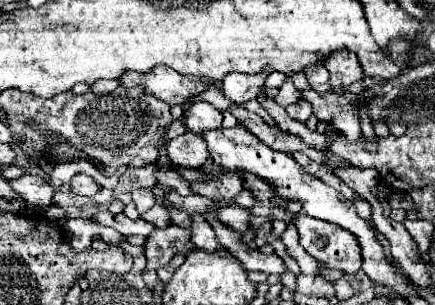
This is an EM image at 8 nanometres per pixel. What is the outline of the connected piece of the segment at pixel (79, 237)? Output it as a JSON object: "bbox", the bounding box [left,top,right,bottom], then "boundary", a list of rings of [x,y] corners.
{"bbox":[66,218,124,250],"boundary":[[[74,218],[66,222],[66,232],[70,238],[72,248],[76,250],[86,250],[92,242],[92,238],[102,238],[108,244],[118,244],[124,240],[122,234],[118,234],[112,228],[98,226],[96,222],[90,222],[90,218]]]}

